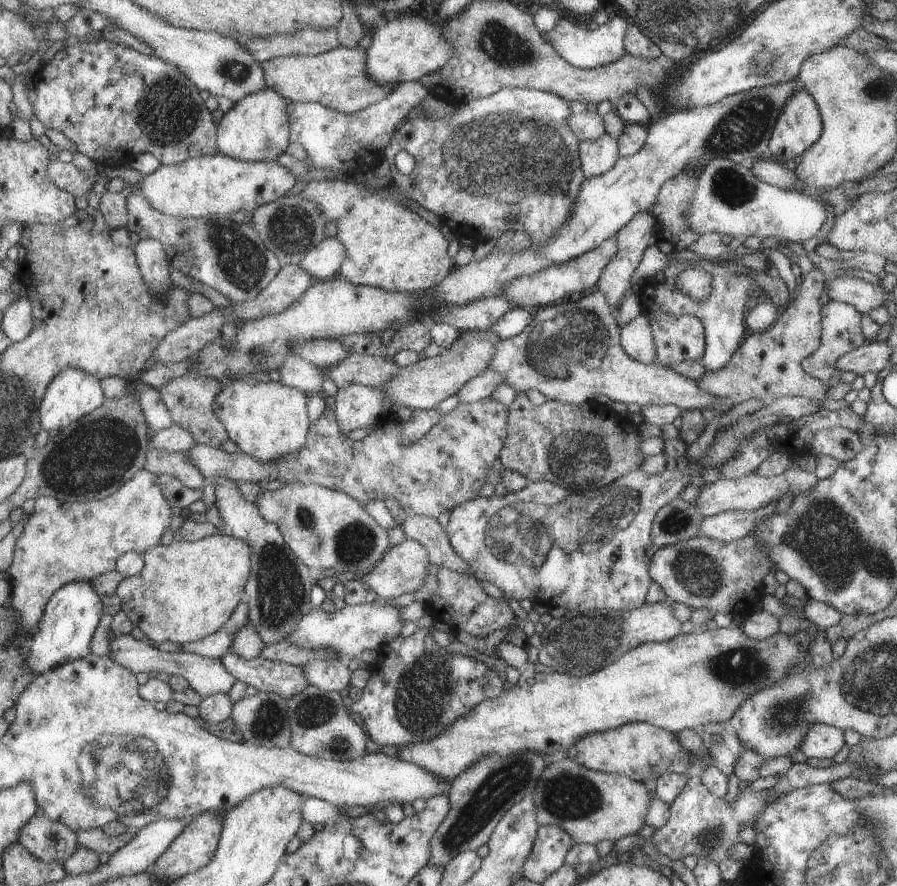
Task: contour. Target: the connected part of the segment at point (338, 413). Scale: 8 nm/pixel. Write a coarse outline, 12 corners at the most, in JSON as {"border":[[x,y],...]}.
{"border":[[351,383],[334,397],[336,423],[371,427],[390,412],[375,387]]}

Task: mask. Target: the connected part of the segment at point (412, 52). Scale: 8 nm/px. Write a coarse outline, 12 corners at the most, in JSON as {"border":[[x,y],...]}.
{"border":[[392,16],[373,28],[366,75],[416,81],[452,58],[443,28]]}

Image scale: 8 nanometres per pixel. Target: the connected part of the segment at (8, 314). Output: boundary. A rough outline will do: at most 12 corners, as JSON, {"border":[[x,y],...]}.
{"border":[[27,292],[3,311],[1,327],[13,343],[31,334]]}

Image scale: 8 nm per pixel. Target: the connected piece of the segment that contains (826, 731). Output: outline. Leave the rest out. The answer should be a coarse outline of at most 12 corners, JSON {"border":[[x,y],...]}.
{"border":[[813,723],[798,749],[806,758],[833,758],[840,728]]}

